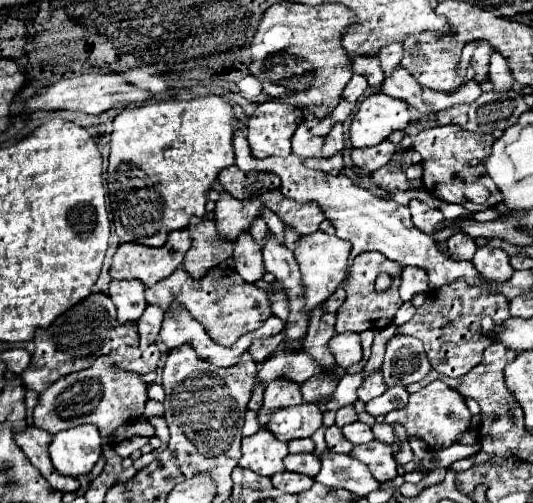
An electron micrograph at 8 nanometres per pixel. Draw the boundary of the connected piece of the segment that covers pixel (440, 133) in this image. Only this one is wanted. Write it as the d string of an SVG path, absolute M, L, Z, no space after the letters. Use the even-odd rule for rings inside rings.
M444 125L444 127L432 127L432 129L424 129L422 133L418 133L414 137L414 149L422 155L424 163L424 187L440 201L446 203L462 203L464 201L464 189L470 181L480 179L482 175L486 175L482 161L492 153L492 135L484 133L484 135L476 135L470 131L462 131L456 125ZM472 159L478 159L480 163L476 167L470 165Z

